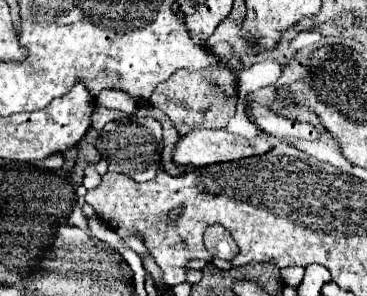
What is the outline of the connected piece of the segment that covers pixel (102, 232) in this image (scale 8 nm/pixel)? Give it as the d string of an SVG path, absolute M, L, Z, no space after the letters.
M96 214L94 216L86 216L86 222L88 222L88 228L90 228L92 236L96 236L98 240L106 242L112 248L116 248L118 244L122 244L122 238L114 230L110 230L104 222L100 222L100 218Z

